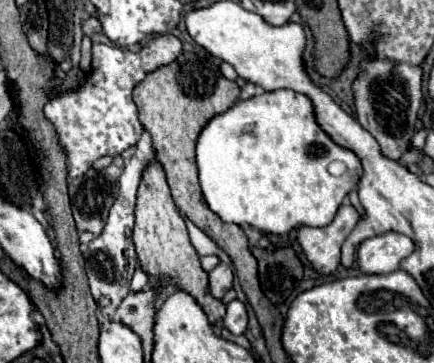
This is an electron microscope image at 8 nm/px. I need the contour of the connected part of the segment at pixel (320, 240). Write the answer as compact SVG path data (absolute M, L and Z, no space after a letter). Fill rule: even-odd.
M342 204L334 216L334 220L324 228L300 226L298 228L298 244L302 246L304 256L310 260L316 272L332 274L340 262L340 246L348 238L348 234L358 224L360 214L350 204Z

